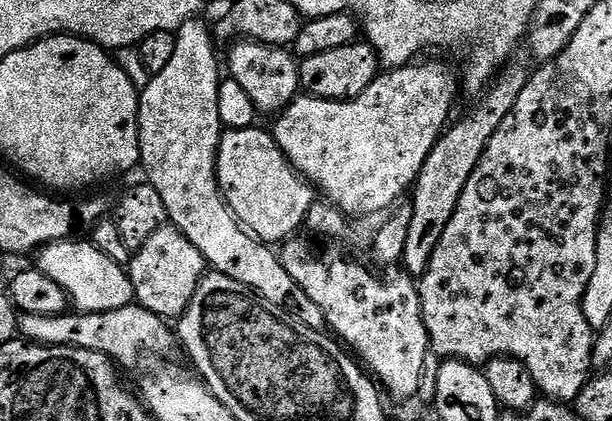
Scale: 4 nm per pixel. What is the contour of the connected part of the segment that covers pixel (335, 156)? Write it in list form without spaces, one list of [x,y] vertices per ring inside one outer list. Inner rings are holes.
[[[421,60],[419,63],[413,63],[411,65],[403,65],[401,69],[389,69],[381,72],[374,79],[374,83],[370,83],[370,87],[366,87],[366,91],[362,91],[362,95],[358,95],[349,101],[331,101],[330,99],[318,99],[317,97],[307,95],[297,95],[275,118],[276,126],[271,126],[271,135],[276,140],[276,146],[284,152],[286,160],[292,164],[297,173],[305,181],[315,186],[319,192],[321,189],[324,192],[321,194],[327,200],[331,201],[336,208],[341,209],[345,218],[372,217],[375,213],[381,213],[380,215],[387,214],[401,200],[399,197],[404,192],[405,196],[415,186],[418,175],[422,171],[422,163],[426,163],[430,151],[436,146],[441,133],[444,132],[446,126],[449,124],[450,118],[448,116],[451,115],[452,104],[456,101],[456,89],[458,93],[457,70],[455,73],[444,61],[423,61]]]

